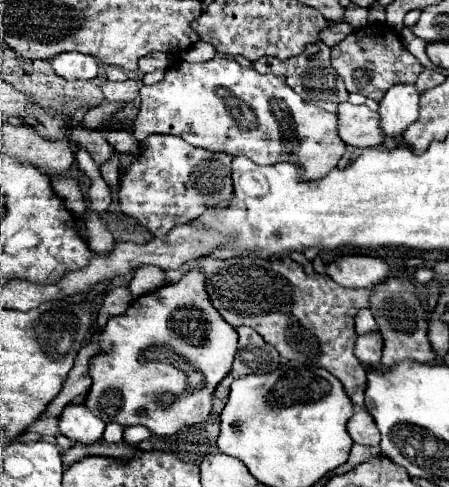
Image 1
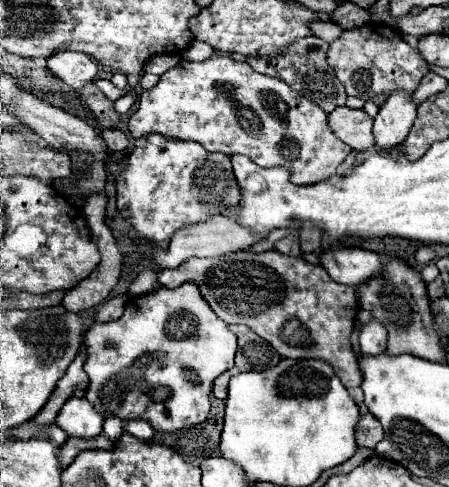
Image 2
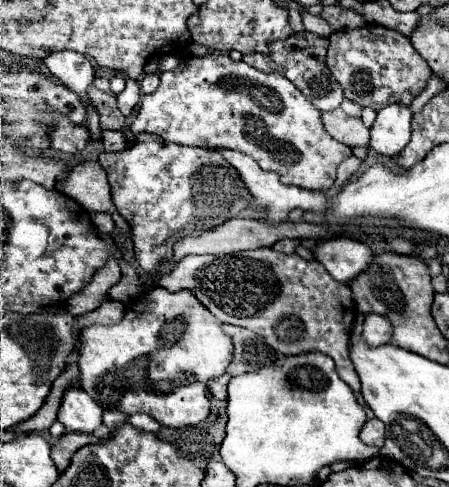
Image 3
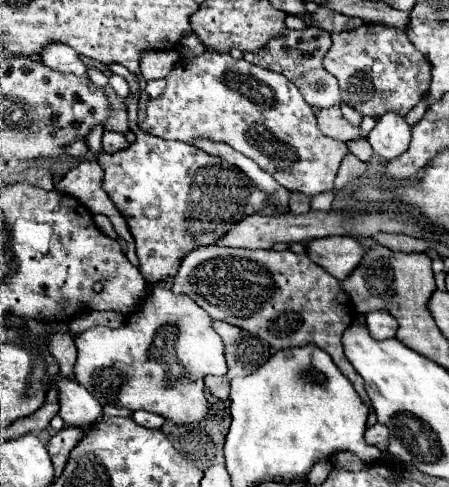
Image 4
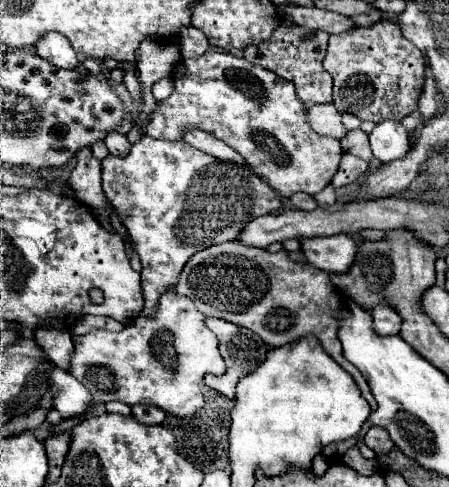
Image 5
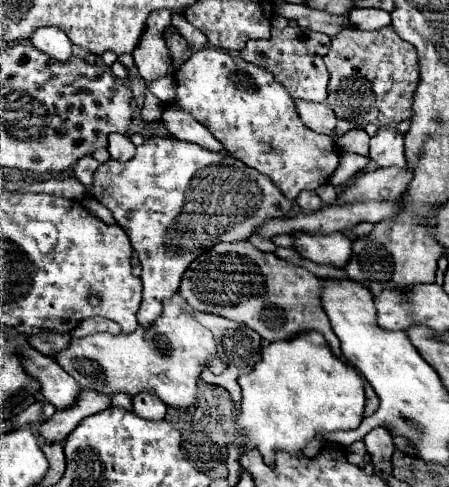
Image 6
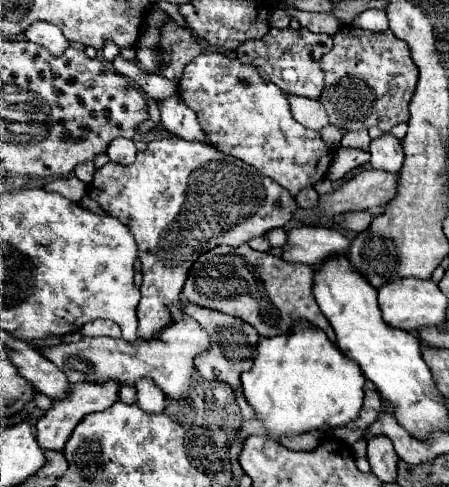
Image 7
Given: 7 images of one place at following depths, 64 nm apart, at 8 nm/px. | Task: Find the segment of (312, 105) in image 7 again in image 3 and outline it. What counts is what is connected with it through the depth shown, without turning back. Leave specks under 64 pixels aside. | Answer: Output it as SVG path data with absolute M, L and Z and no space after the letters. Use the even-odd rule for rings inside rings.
M336 108L332 112L322 114L324 128L332 138L338 142L350 146L350 148L368 148L370 146L370 128L364 126L362 118L348 116L342 108Z

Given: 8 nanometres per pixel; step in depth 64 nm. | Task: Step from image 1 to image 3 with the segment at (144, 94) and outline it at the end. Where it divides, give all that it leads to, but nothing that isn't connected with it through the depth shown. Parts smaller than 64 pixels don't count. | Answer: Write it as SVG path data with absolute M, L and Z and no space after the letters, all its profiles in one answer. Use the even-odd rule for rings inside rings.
M210 52L202 58L182 58L178 68L160 74L160 86L154 94L142 94L140 110L130 124L134 136L142 132L158 134L166 142L202 146L208 150L238 150L258 162L262 170L278 172L284 184L306 190L328 190L336 180L338 164L352 154L346 144L340 144L322 128L322 112L310 104L284 76L264 74L246 62L234 62L228 54Z

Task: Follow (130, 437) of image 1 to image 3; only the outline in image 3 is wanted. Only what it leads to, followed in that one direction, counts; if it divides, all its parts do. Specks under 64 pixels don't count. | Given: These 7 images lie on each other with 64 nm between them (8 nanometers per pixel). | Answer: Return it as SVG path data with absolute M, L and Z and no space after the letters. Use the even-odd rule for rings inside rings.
M132 414L132 416L128 418L128 422L130 422L136 430L140 430L140 432L152 432L152 434L156 434L156 432L160 430L160 424L156 424L156 420L150 420L148 414Z

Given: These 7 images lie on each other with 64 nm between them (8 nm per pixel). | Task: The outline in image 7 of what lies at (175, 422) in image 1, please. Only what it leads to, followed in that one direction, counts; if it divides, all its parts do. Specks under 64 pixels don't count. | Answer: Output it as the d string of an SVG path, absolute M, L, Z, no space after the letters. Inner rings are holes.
M182 302L170 304L170 324L164 326L164 330L156 332L152 340L136 338L136 342L126 344L122 338L112 340L108 336L98 338L82 338L72 344L58 344L50 348L42 348L40 352L52 360L72 384L76 382L96 382L106 384L108 380L114 380L122 386L136 386L138 380L150 378L154 384L164 392L166 398L172 400L186 400L190 394L190 380L196 372L194 358L200 352L206 352L210 348L210 336L192 320L190 316L184 316Z

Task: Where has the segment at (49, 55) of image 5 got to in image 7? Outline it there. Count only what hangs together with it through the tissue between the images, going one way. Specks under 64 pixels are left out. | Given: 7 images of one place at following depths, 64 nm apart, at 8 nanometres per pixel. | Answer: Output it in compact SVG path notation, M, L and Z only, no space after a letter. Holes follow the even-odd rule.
M36 22L32 24L24 36L34 42L40 44L42 48L46 48L48 52L52 52L54 56L62 56L66 52L66 48L70 46L70 42L66 40L66 36L60 32L60 28L56 28L54 24L48 22Z

